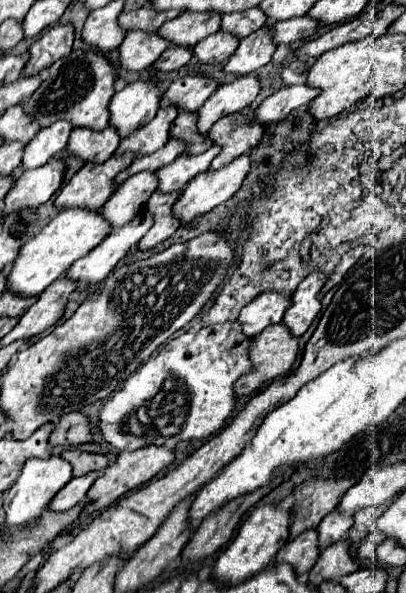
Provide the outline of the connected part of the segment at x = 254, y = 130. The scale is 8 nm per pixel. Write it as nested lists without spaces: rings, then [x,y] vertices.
[[[245,109],[245,111],[233,113],[233,115],[221,117],[211,127],[207,137],[213,141],[213,145],[221,147],[221,153],[213,159],[213,163],[209,167],[211,171],[225,167],[227,163],[231,163],[233,159],[251,151],[259,143],[265,127],[259,123],[249,123],[251,115],[253,115],[253,109]]]

